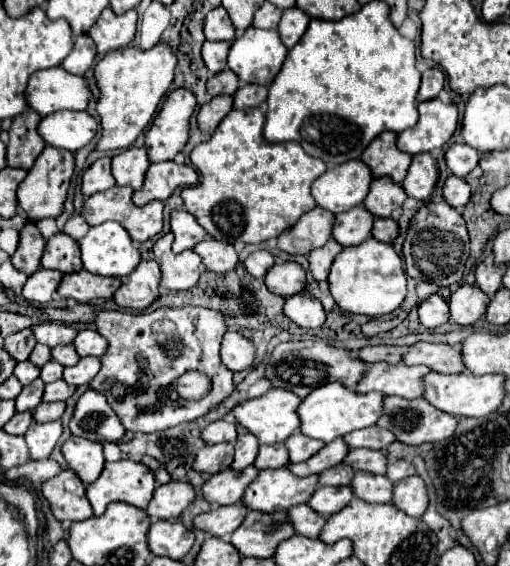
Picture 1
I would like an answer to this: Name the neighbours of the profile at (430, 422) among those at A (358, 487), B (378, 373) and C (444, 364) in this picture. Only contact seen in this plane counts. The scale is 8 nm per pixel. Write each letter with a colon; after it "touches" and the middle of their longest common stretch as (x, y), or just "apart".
A: apart
B: touches (403, 397)
C: apart

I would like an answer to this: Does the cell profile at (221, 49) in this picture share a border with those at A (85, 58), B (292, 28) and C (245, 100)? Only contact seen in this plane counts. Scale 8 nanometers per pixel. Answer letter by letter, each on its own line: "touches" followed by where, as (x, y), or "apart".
A: apart
B: apart
C: apart

